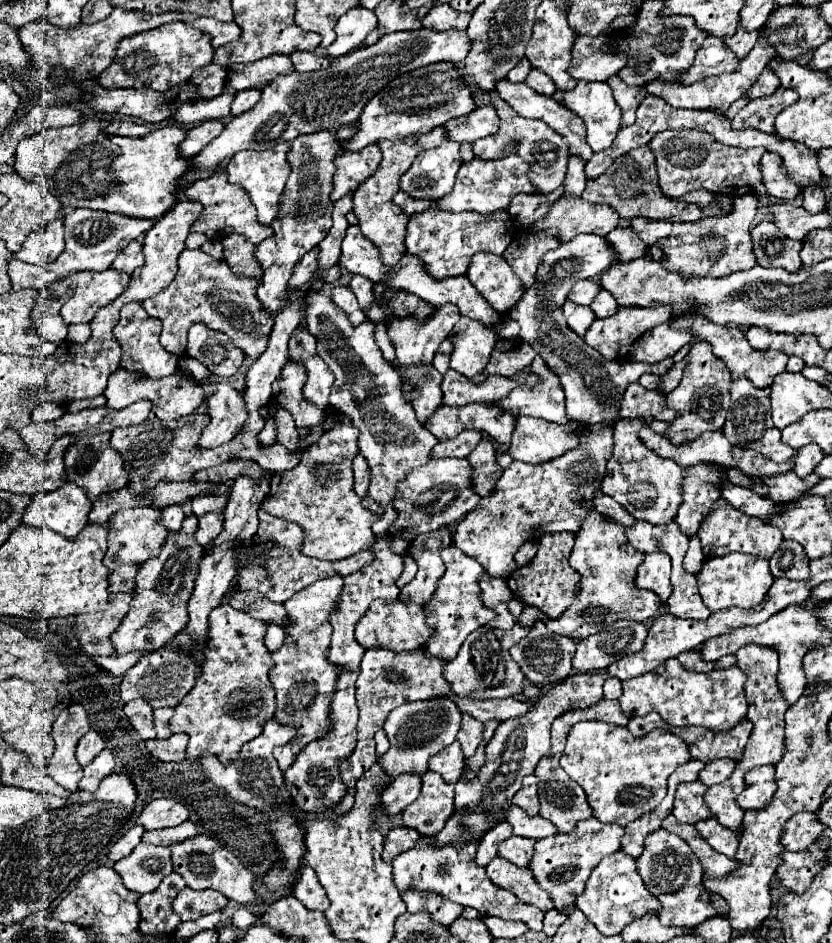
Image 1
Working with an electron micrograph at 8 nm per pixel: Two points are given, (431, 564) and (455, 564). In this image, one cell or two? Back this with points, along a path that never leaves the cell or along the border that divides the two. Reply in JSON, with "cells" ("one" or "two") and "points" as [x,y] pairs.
{"cells":"two","points":[[423,607],[436,591],[438,582],[445,572],[445,564],[440,554],[441,549],[449,546],[453,541]]}

